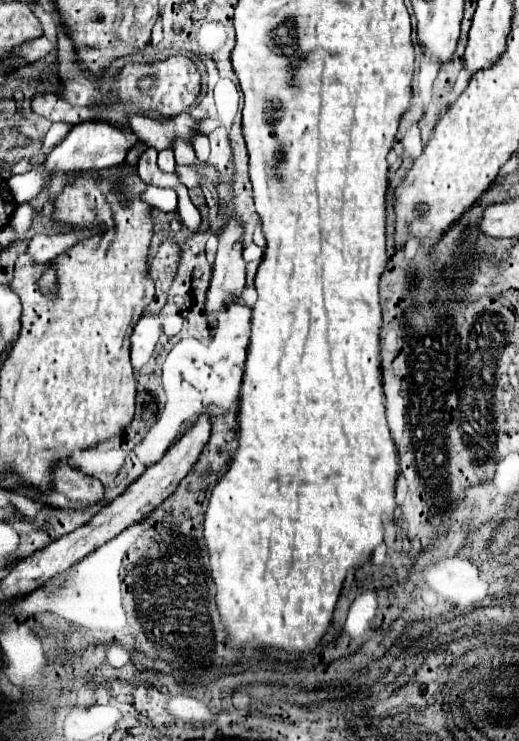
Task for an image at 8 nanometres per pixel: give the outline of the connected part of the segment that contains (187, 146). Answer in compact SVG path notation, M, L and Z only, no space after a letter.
M177 139L173 143L173 151L175 151L175 161L177 165L193 165L195 163L195 151L191 147L191 143L183 141L183 139Z

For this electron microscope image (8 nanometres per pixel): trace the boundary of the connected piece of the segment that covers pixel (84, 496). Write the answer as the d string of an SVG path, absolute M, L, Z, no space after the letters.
M59 463L53 469L53 491L45 497L39 497L43 503L71 509L71 511L85 511L93 505L103 501L105 487L99 479L89 477L67 463Z

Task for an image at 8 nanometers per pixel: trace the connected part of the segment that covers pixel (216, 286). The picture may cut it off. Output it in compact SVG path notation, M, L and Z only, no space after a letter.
M231 219L219 235L219 251L215 257L211 285L207 289L205 311L213 323L227 303L239 299L245 287L245 261L241 251L241 227L235 219Z

